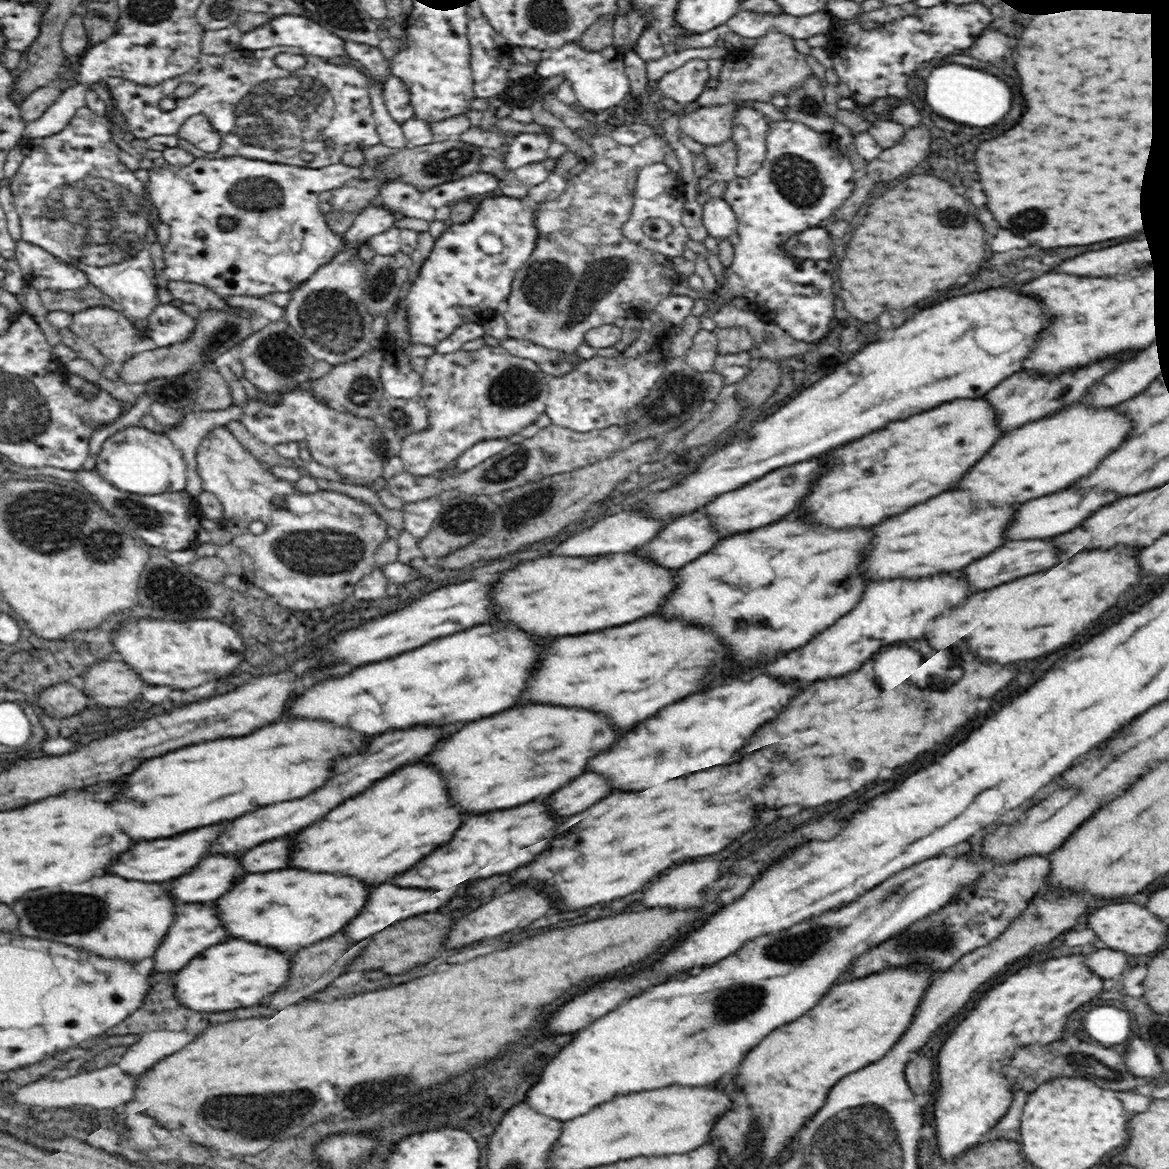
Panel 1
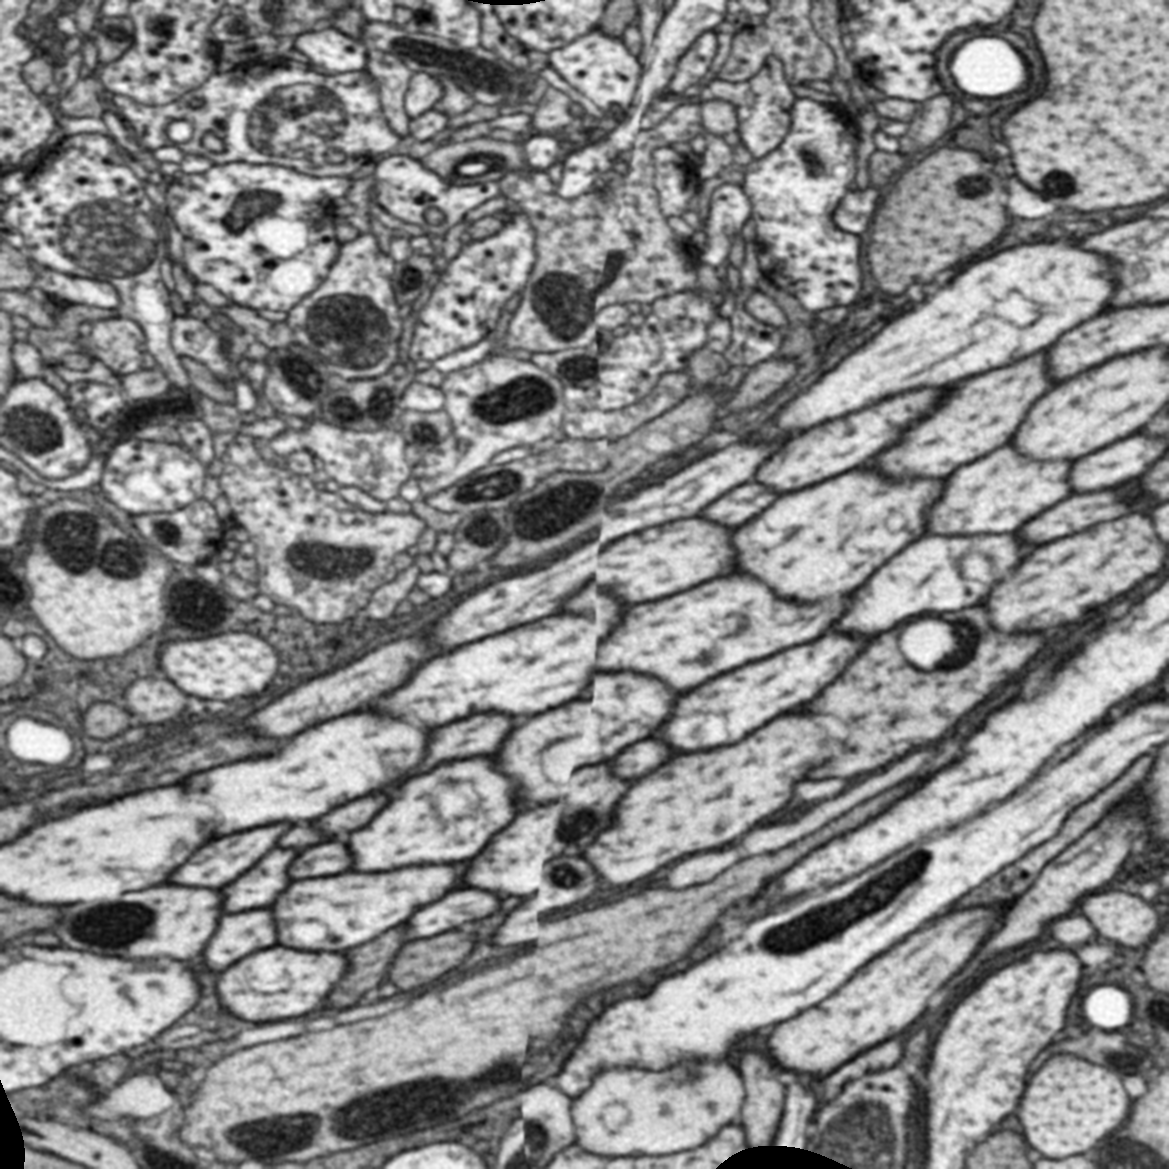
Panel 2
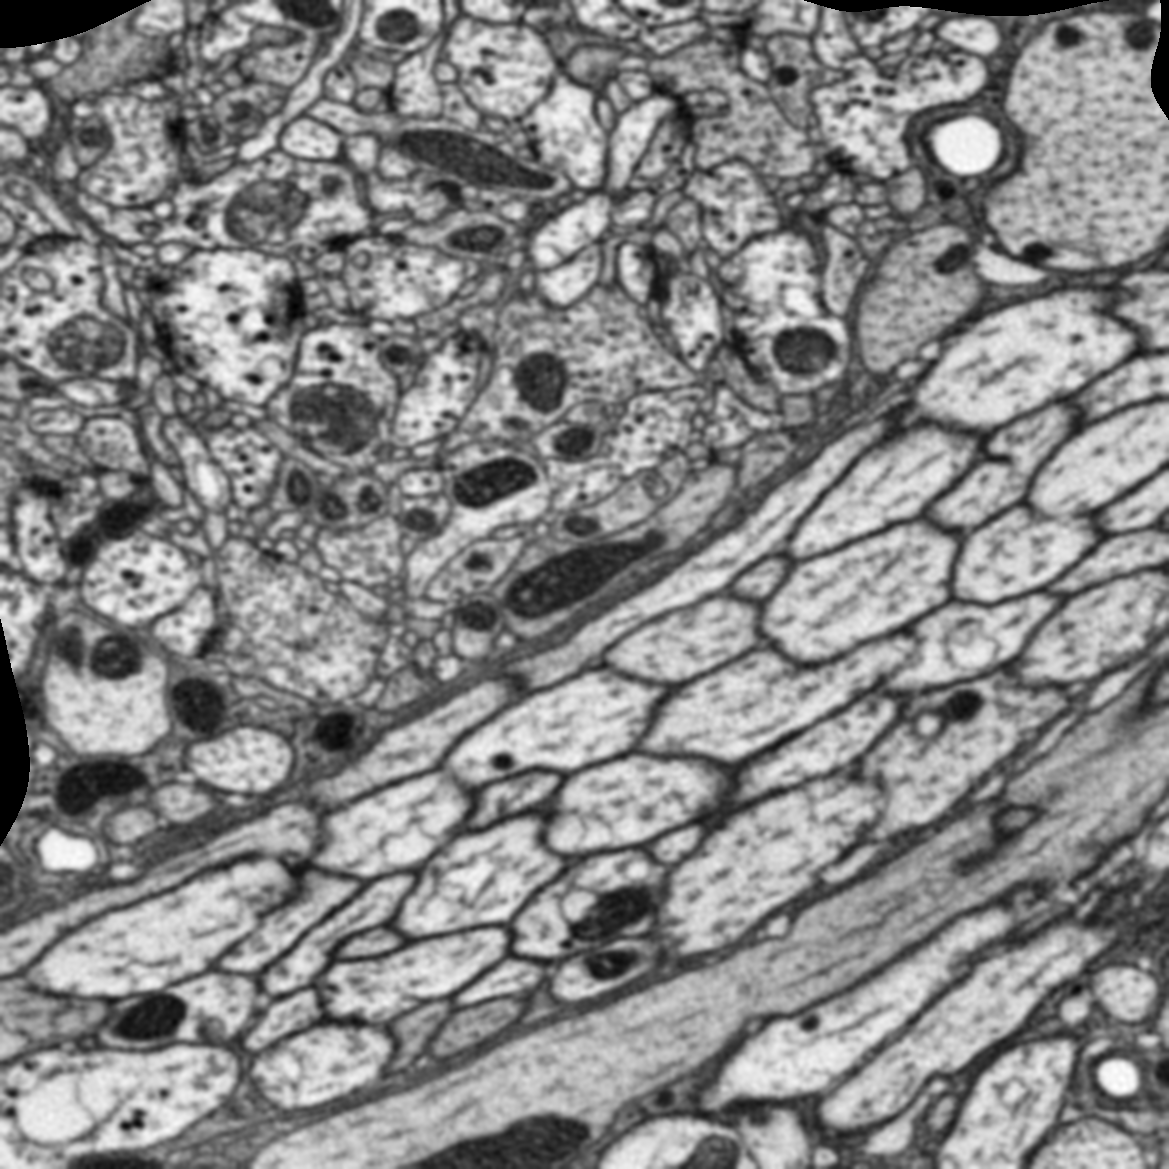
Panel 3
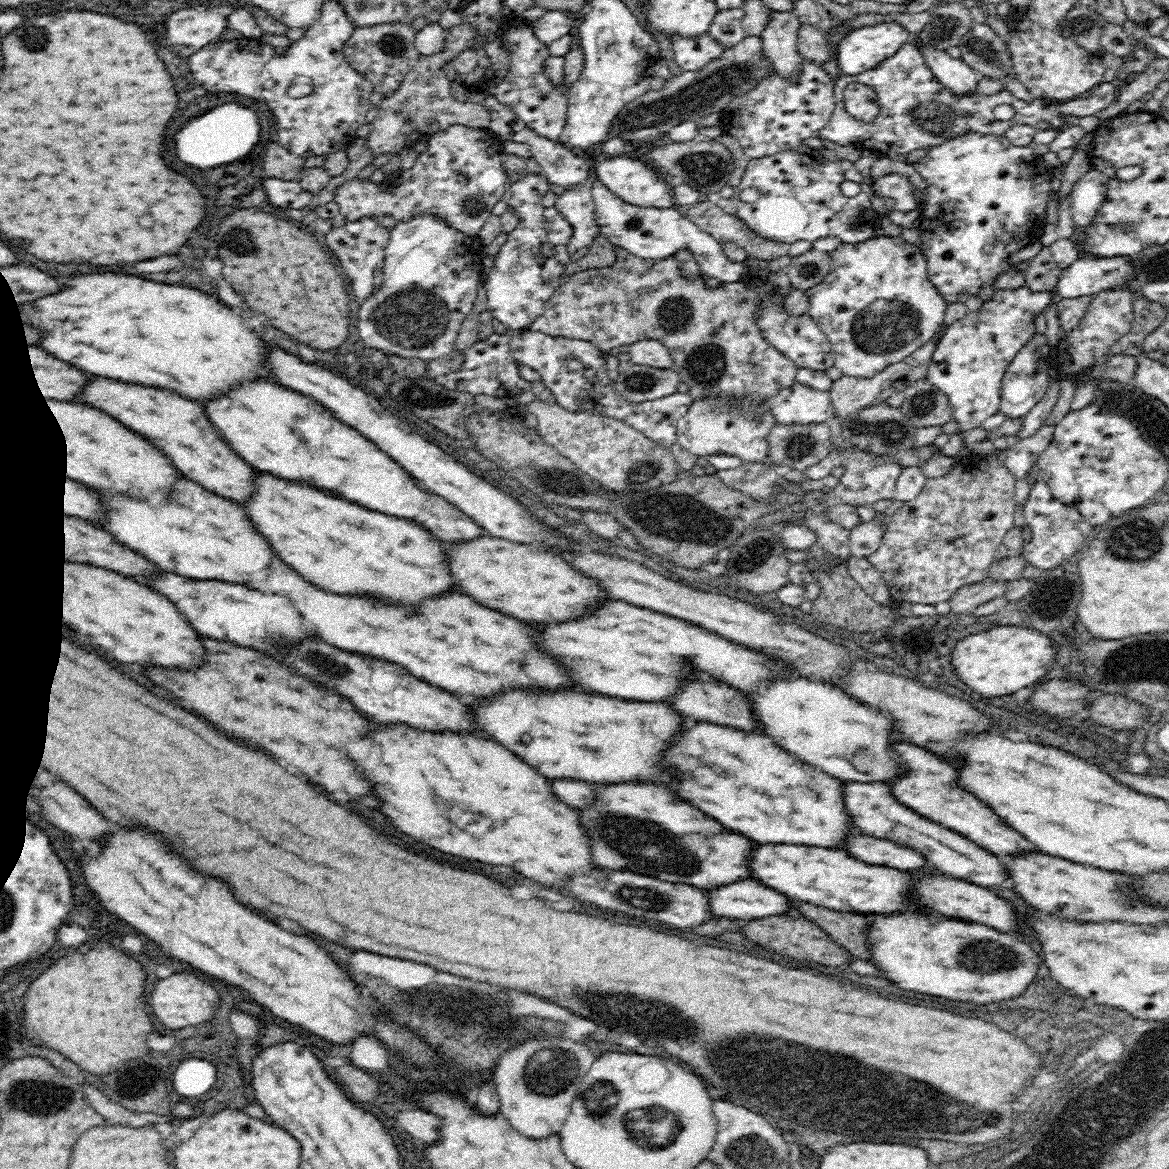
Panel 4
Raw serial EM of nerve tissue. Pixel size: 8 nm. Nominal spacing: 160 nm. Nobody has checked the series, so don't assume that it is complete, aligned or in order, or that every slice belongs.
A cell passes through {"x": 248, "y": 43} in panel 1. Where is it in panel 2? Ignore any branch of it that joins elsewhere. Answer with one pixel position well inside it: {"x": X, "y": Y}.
{"x": 330, "y": 49}

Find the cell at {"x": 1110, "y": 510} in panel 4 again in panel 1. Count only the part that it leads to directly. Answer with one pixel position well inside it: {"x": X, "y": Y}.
{"x": 136, "y": 461}

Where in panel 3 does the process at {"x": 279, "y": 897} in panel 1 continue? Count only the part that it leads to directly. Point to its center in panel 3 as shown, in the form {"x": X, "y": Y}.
{"x": 379, "y": 975}

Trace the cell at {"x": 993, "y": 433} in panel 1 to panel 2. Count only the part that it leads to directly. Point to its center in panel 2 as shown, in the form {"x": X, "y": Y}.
{"x": 987, "y": 410}

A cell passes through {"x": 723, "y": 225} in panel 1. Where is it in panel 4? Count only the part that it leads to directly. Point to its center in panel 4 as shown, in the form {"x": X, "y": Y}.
{"x": 525, "y": 275}

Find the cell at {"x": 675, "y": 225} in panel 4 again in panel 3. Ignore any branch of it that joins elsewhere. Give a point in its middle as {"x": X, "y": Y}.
{"x": 563, "y": 285}

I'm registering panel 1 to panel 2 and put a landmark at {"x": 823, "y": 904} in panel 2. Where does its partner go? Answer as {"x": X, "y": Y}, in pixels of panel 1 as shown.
{"x": 820, "y": 918}

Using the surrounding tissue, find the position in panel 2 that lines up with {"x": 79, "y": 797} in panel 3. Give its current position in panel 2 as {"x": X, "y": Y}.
{"x": 77, "y": 697}

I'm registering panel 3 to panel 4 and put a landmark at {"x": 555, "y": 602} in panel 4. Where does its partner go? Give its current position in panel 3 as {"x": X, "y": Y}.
{"x": 699, "y": 652}

